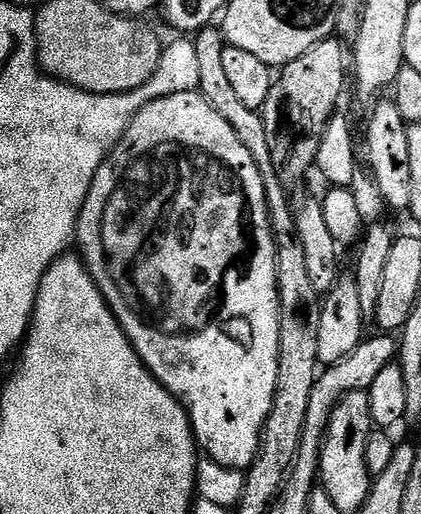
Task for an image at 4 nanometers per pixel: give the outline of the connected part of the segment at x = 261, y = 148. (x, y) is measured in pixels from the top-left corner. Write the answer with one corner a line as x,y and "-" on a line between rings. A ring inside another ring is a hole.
206,28
199,30
192,41
195,44
195,53
199,63
197,90
205,97
207,104
211,104
211,108
215,108
215,112
219,112
219,116
223,116
223,120
227,120
227,124
231,124
231,128
235,128
235,136
239,136
239,140
243,140
247,152
251,152
251,156
263,176
269,216
275,216
275,220
292,220
294,207
291,202
285,199
286,183
283,181
277,165
273,162
271,148
267,148
267,128
263,124
258,111
247,108
247,104
240,102
239,95
233,90
223,69
223,52
227,43
222,38
220,29

